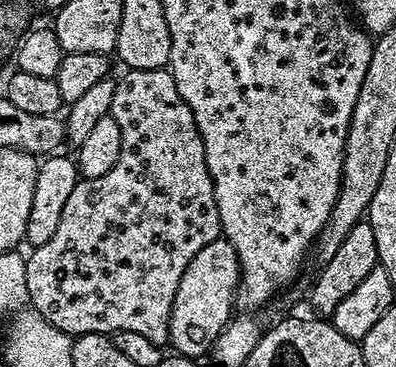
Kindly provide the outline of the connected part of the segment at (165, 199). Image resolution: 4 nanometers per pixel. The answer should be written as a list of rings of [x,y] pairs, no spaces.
[[[166,69],[127,70],[123,79],[116,82],[116,93],[112,93],[110,115],[120,125],[120,161],[104,173],[104,177],[91,179],[79,178],[76,189],[68,197],[64,205],[64,213],[60,216],[60,226],[56,234],[44,245],[33,248],[25,256],[27,269],[27,287],[29,306],[37,310],[44,321],[50,322],[64,334],[71,337],[96,333],[97,335],[114,336],[118,331],[124,333],[141,333],[160,348],[170,342],[170,314],[172,303],[176,301],[176,289],[180,286],[180,277],[184,277],[184,269],[188,269],[188,261],[222,234],[220,213],[216,209],[216,193],[212,185],[212,177],[208,173],[208,161],[204,157],[204,141],[200,137],[200,129],[196,125],[196,117],[192,117],[192,109],[184,105],[184,97],[180,97],[180,89],[176,89],[176,81]]]

